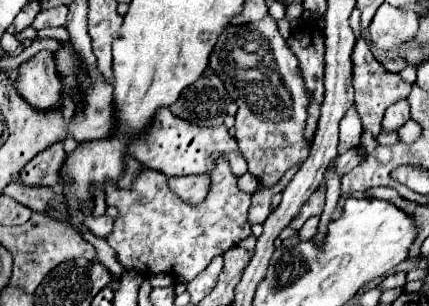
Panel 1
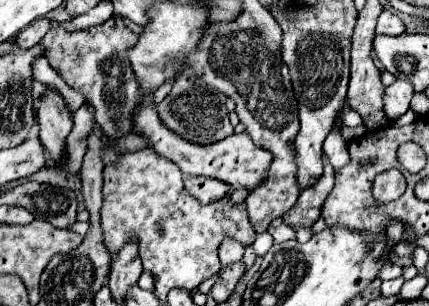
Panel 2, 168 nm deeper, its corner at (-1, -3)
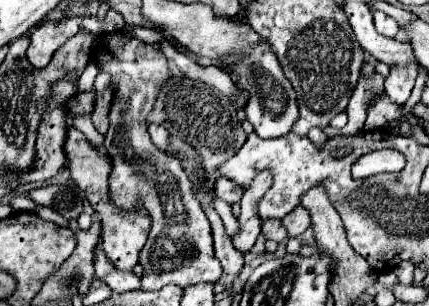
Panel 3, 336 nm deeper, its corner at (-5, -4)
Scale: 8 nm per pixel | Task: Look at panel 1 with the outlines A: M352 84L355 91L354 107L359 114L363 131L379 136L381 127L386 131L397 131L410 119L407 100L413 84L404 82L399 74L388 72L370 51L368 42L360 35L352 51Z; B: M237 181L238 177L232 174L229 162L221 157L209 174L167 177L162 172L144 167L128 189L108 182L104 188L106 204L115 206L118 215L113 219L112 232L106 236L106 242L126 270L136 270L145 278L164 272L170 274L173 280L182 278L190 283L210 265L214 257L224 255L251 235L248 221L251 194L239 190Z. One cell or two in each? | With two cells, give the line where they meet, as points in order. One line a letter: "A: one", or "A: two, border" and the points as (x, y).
A: two, border (406, 99), (395, 101), (385, 110), (381, 119), (381, 126)
B: two, border (209, 174), (207, 194), (196, 204), (184, 202), (168, 186), (167, 177)

